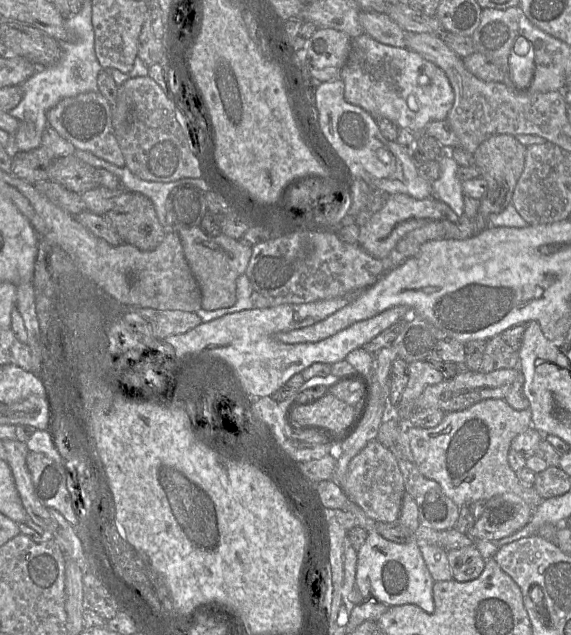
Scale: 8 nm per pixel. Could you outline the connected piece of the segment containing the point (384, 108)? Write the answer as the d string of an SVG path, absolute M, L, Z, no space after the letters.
M370 35L352 39L350 54L341 69L345 100L359 106L376 119L389 119L399 129L423 132L431 121L447 119L454 92L445 72L406 47L382 44Z

